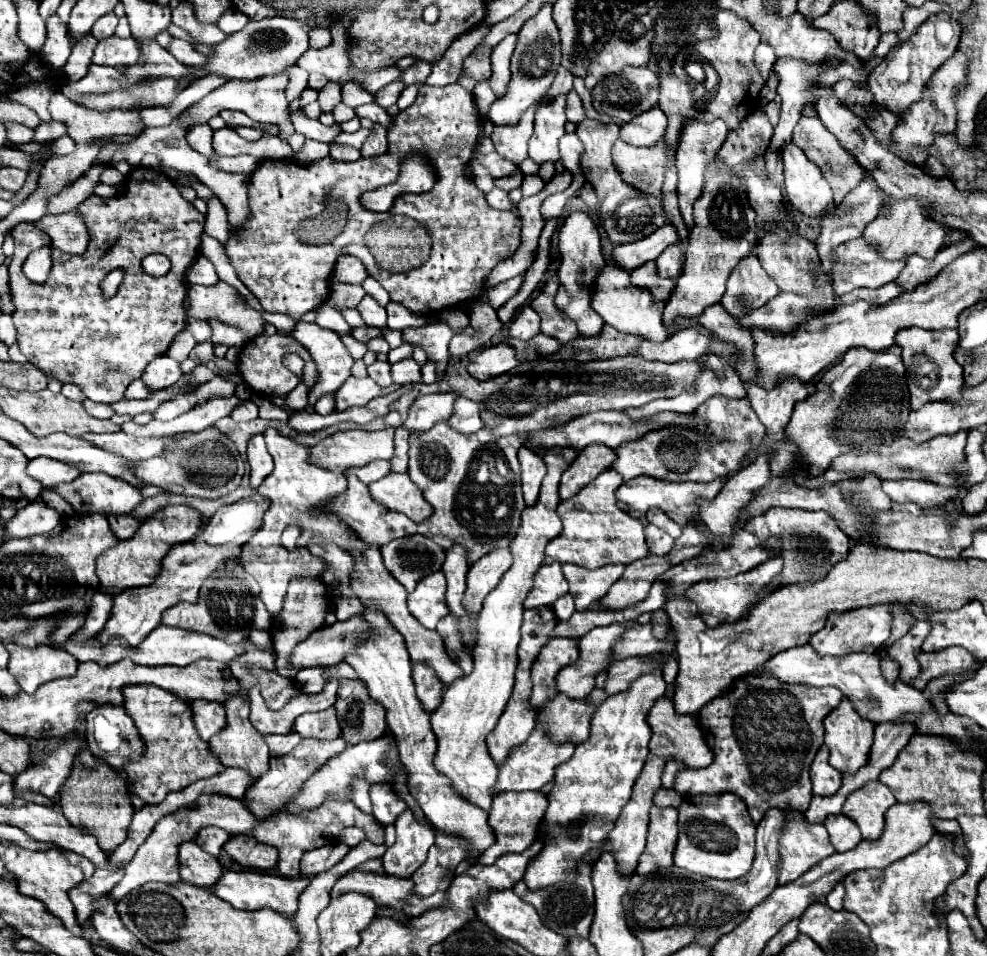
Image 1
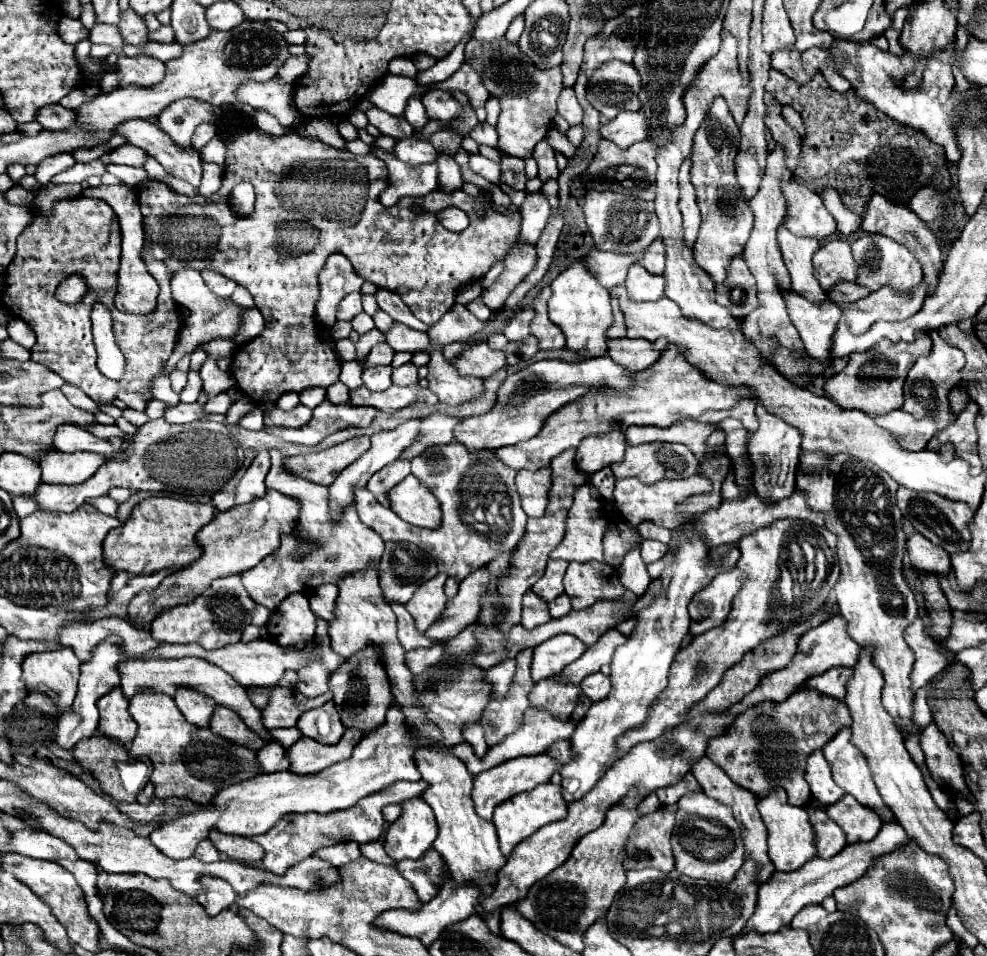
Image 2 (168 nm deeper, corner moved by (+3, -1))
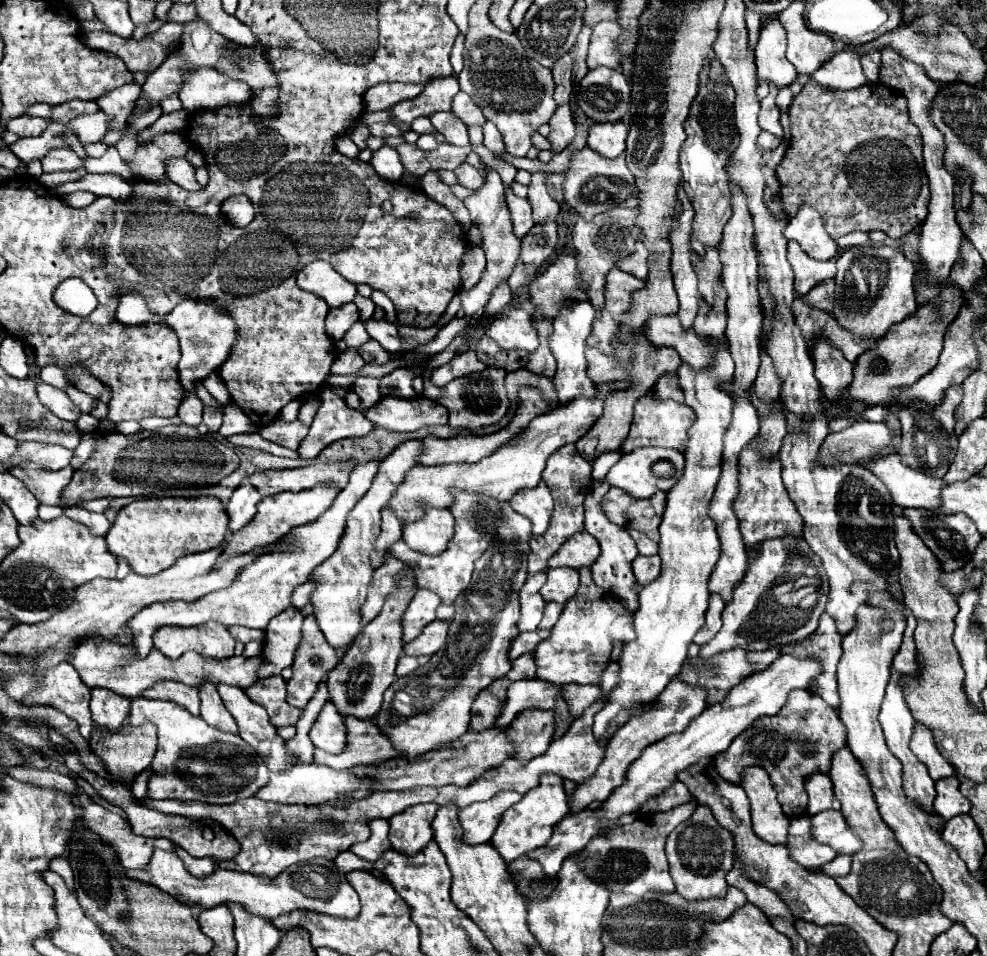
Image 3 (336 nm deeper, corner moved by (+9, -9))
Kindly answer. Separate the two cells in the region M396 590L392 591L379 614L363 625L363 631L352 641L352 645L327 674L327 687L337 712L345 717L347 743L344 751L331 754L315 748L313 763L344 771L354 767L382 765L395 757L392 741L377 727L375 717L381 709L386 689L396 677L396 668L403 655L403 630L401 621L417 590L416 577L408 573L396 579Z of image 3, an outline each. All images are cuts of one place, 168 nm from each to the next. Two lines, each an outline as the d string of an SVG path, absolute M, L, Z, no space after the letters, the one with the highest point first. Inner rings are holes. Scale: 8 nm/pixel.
M408 573L405 577L396 579L396 590L392 591L385 604L380 610L379 614L373 618L371 622L363 625L363 631L360 632L359 636L352 641L352 645L349 650L345 653L342 659L340 659L334 667L327 674L327 687L331 701L335 704L337 712L343 717L353 716L355 719L372 719L375 718L381 709L384 699L384 693L386 689L390 687L392 681L396 677L396 668L403 655L403 630L401 627L401 621L405 614L405 609L408 609L412 597L417 590L416 577L413 573Z
M346 716L347 743L344 751L331 754L315 748L313 763L344 771L354 767L382 765L395 757L392 741L377 727L375 718Z

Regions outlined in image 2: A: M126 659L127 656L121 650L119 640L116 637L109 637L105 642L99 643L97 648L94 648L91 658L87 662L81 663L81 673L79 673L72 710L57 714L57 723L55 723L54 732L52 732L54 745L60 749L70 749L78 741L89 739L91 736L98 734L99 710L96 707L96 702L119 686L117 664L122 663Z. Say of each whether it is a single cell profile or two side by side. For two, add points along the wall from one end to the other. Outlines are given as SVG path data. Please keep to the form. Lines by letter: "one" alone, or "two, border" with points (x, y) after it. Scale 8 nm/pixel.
A: one

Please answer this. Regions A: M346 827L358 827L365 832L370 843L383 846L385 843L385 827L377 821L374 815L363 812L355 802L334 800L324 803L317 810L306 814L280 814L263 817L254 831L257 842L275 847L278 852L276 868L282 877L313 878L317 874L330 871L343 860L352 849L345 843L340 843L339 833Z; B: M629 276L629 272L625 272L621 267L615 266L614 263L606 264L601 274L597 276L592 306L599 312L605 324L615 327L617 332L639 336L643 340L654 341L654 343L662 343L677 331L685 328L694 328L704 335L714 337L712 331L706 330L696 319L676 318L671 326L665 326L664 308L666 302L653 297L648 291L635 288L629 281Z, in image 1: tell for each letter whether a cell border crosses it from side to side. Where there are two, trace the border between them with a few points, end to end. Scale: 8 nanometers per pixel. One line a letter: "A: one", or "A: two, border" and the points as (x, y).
A: two, border (338, 842), (335, 841), (307, 850), (301, 856), (299, 862), (300, 875)
B: one

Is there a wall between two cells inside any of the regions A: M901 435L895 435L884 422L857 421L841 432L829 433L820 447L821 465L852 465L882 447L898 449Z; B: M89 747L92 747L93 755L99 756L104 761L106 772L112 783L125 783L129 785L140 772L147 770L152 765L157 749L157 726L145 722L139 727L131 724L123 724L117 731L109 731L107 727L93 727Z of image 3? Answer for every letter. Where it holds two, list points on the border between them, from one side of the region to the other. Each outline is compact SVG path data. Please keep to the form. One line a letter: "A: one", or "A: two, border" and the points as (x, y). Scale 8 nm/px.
A: one
B: one

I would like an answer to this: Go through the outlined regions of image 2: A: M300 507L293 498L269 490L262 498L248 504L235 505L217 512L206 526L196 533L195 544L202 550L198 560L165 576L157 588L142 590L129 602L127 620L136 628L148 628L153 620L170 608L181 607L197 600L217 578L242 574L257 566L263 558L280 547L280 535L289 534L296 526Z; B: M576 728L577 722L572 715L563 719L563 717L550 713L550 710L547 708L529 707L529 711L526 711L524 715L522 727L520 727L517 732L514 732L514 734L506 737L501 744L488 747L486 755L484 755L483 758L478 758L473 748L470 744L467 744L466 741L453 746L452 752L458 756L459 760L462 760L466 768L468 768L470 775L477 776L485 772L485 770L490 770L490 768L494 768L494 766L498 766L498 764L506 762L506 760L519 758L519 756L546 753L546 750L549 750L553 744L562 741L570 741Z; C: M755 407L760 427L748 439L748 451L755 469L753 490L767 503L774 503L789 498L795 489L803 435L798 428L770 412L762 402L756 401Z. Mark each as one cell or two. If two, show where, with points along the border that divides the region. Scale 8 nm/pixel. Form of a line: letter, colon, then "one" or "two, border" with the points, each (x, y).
A: one
B: one
C: one

